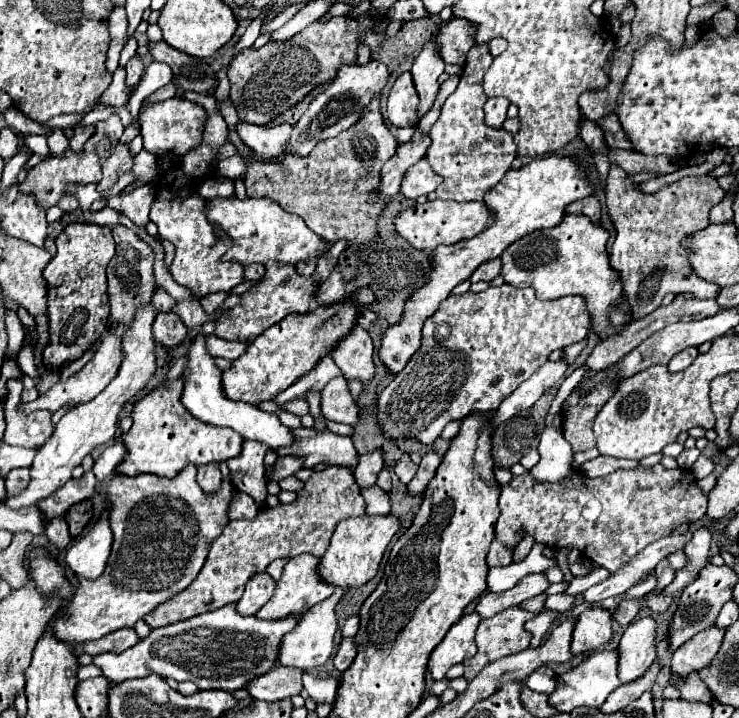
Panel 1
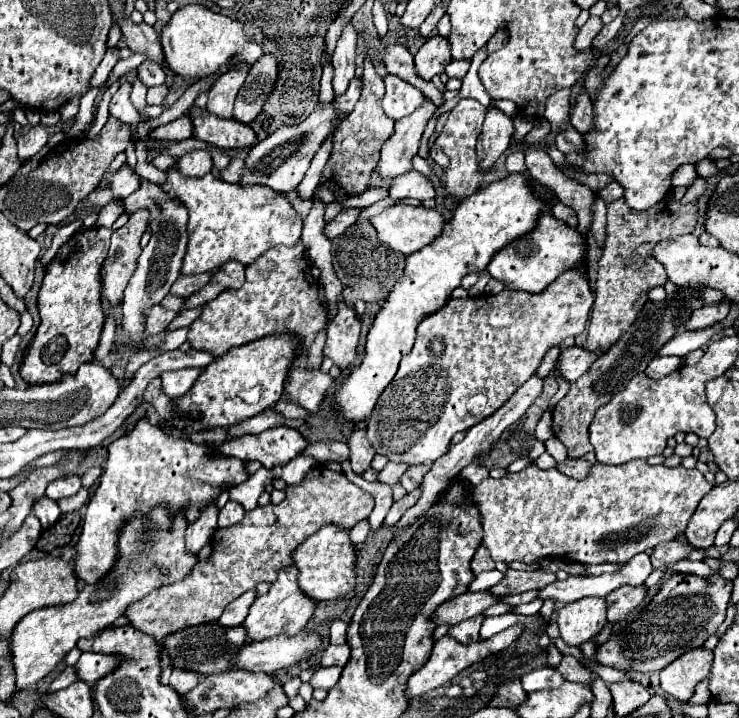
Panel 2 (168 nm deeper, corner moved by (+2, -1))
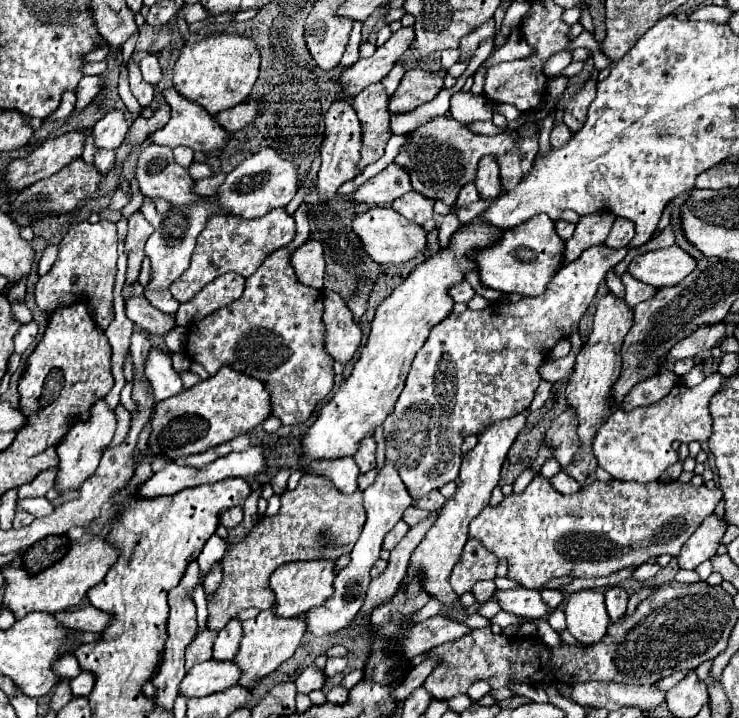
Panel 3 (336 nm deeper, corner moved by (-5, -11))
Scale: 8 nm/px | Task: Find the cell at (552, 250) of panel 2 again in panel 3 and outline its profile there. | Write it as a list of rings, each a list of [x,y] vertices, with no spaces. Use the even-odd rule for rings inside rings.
[[[547,214],[533,216],[527,224],[511,228],[503,234],[499,244],[489,250],[479,250],[473,254],[481,282],[499,292],[515,292],[519,296],[541,296],[547,284],[563,266],[565,242],[555,232],[555,222]]]

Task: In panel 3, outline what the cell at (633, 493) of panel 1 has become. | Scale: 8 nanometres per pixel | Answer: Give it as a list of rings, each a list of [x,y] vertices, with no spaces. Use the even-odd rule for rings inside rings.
[[[539,474],[539,476],[535,476],[535,478],[531,480],[531,484],[529,484],[521,494],[515,494],[515,492],[513,492],[513,494],[505,496],[503,502],[499,502],[497,506],[487,504],[487,506],[481,510],[481,514],[471,522],[471,526],[469,526],[469,538],[479,540],[479,542],[481,542],[487,550],[491,550],[499,560],[505,560],[507,566],[509,566],[509,574],[507,574],[507,576],[509,576],[511,580],[517,580],[523,588],[537,588],[537,590],[541,590],[543,584],[545,584],[547,580],[555,578],[555,576],[597,578],[597,576],[609,576],[609,574],[613,574],[613,572],[617,572],[617,570],[623,570],[623,568],[637,568],[637,566],[645,564],[651,556],[661,556],[661,554],[677,556],[679,550],[681,550],[681,546],[689,540],[689,536],[691,536],[691,534],[695,532],[695,528],[703,522],[703,518],[707,518],[709,514],[713,514],[713,510],[715,510],[717,502],[721,500],[721,496],[723,496],[723,494],[721,494],[719,488],[709,490],[705,484],[693,486],[691,482],[689,482],[689,484],[683,484],[683,482],[679,482],[679,480],[675,480],[675,482],[659,482],[659,480],[655,480],[655,482],[647,482],[647,484],[639,484],[639,482],[635,482],[635,480],[633,480],[633,482],[623,482],[623,480],[601,482],[601,480],[595,480],[595,482],[591,482],[589,486],[585,486],[581,492],[565,496],[565,494],[557,492],[545,476]]]

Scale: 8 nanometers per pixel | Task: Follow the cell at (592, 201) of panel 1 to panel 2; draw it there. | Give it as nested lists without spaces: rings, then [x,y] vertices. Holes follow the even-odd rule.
[[[558,202],[556,206],[552,206],[552,216],[558,218],[558,220],[562,220],[562,222],[566,222],[566,224],[572,226],[572,228],[578,224],[578,220],[576,220],[576,212],[574,212],[572,208],[560,204],[560,202]]]

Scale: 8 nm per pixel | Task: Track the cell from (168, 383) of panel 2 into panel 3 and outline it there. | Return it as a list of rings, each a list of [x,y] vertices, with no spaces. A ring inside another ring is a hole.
[[[151,348],[149,356],[147,356],[145,374],[153,386],[157,402],[183,392],[183,382],[181,382],[179,374],[173,370],[169,356],[163,354],[159,348]]]

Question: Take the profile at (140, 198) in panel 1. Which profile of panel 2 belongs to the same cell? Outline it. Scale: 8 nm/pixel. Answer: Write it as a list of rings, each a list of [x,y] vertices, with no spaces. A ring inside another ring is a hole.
[[[110,202],[110,204],[106,204],[106,206],[100,210],[98,220],[96,220],[96,224],[94,224],[92,228],[112,226],[120,214],[124,214],[124,206],[122,206],[122,204],[116,204],[116,202]]]

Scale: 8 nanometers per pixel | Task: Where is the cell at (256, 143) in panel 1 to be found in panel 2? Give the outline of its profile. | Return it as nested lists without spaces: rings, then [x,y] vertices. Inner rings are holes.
[[[190,106],[184,116],[192,120],[192,136],[196,140],[208,142],[218,148],[250,148],[256,144],[256,134],[252,132],[252,128],[232,118],[220,118],[198,106]]]

